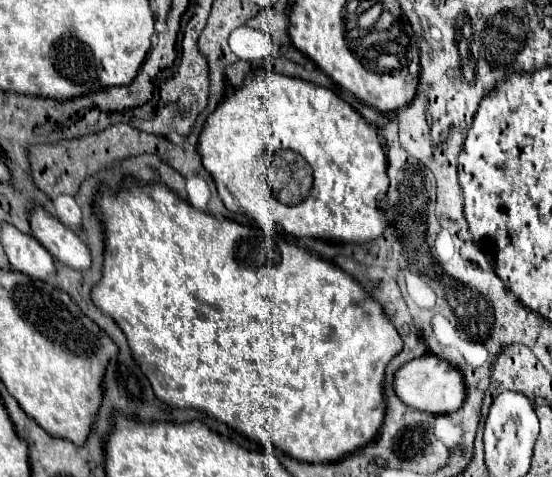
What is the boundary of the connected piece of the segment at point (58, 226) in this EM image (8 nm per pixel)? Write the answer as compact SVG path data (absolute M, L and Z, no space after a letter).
M42 207L32 211L30 225L32 235L52 253L56 261L72 269L90 269L90 251L86 243Z

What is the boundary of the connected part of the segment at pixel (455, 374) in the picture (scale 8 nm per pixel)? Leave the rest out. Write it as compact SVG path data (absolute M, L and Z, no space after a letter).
M426 353L418 359L408 361L394 379L394 389L396 395L408 403L410 407L418 409L418 411L426 411L432 415L446 415L456 411L464 399L466 399L466 387L464 387L464 379L460 375L460 371L456 367L452 367L446 359Z

